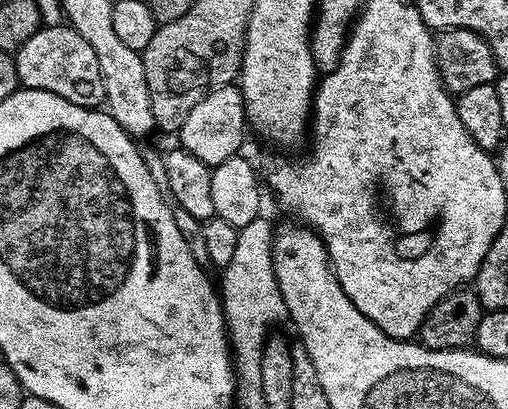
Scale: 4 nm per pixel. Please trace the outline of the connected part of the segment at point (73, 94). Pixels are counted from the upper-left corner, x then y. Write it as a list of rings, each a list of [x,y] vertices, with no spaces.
[[[46,24],[35,35],[31,35],[23,47],[17,49],[18,82],[26,89],[51,91],[75,107],[91,109],[100,106],[105,99],[105,88],[103,75],[99,71],[99,59],[95,59],[95,49],[68,24],[60,24]]]

